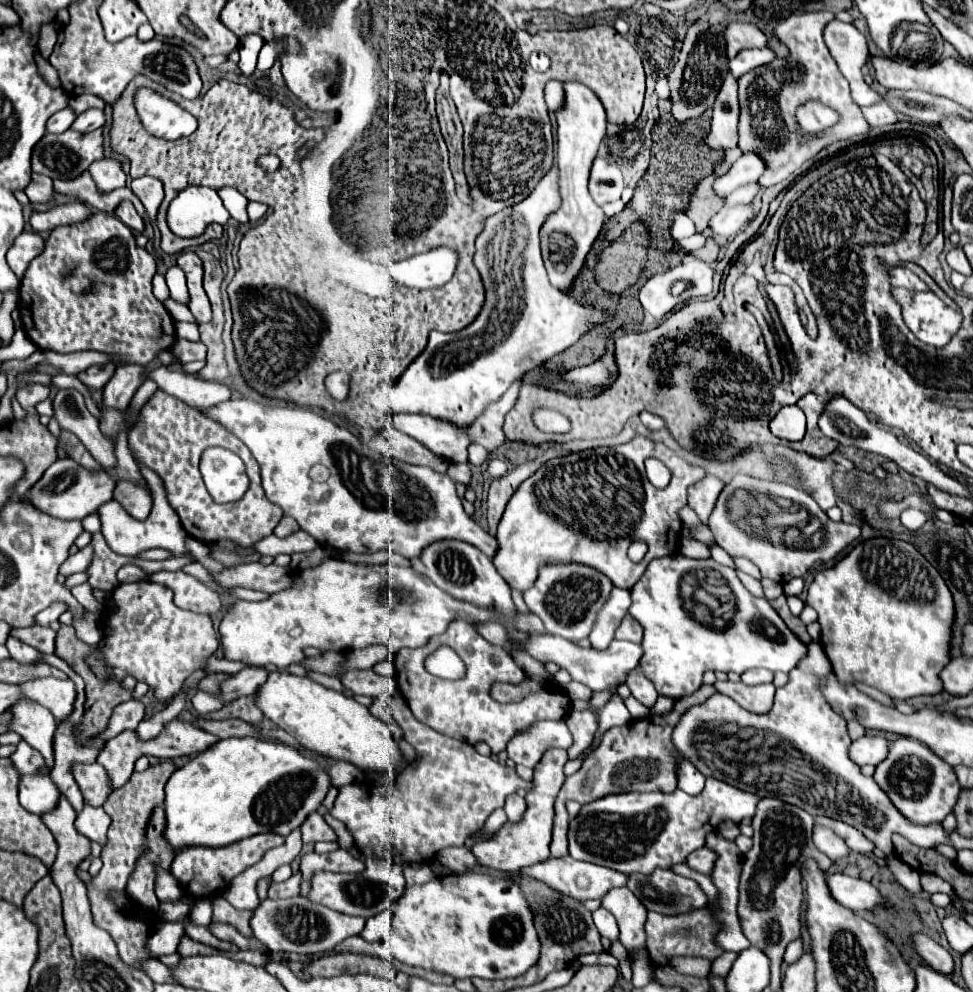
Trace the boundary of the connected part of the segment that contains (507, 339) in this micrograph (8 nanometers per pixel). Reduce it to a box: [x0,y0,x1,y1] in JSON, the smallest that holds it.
[364,164,612,428]

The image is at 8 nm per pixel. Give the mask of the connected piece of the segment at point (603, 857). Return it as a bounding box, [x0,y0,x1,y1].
[570,777,760,875]

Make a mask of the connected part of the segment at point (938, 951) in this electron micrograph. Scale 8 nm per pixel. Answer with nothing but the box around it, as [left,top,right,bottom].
[914,934,954,976]

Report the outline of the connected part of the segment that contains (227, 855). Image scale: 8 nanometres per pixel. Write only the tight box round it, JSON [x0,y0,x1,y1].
[172,834,284,898]

